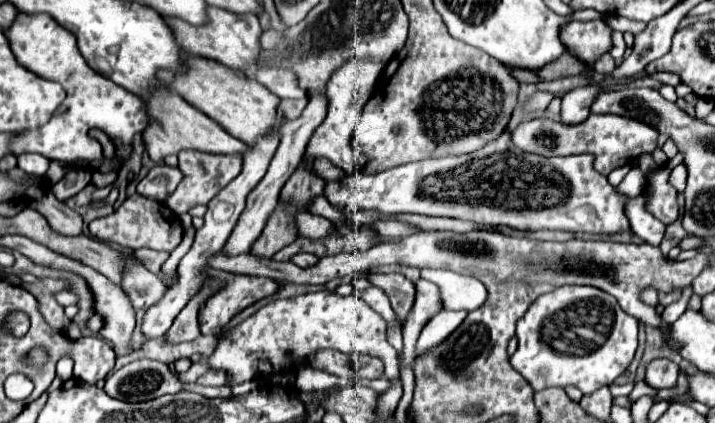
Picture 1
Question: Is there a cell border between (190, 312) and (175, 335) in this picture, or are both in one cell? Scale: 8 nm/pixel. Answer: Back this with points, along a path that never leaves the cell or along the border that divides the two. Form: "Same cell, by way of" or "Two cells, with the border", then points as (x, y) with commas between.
Same cell, by way of (180, 324)

